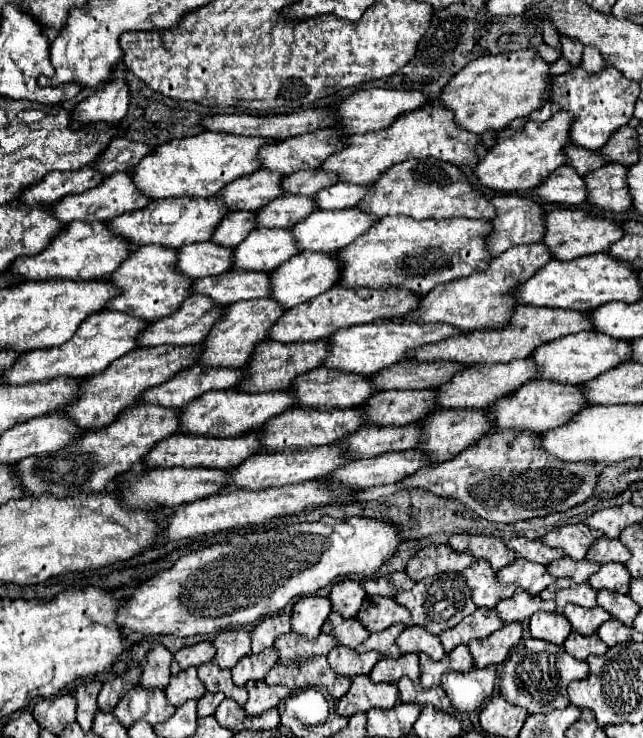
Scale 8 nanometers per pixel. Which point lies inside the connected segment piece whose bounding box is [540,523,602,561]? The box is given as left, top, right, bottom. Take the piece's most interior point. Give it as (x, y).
(575, 540)

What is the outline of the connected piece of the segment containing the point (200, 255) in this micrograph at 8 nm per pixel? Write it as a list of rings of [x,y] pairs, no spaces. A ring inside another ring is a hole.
[[[208,241],[208,243],[192,243],[180,247],[178,261],[174,267],[184,277],[198,279],[198,277],[226,273],[230,265],[232,265],[230,249]]]

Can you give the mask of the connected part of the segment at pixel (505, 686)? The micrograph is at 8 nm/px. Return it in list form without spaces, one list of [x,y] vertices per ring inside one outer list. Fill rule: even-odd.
[[[516,647],[500,671],[500,695],[508,703],[524,707],[528,713],[550,713],[554,709],[564,709],[570,703],[566,685],[574,679],[586,679],[586,675],[586,661],[576,661],[564,651],[564,647],[552,647],[540,653],[534,653],[526,647]]]

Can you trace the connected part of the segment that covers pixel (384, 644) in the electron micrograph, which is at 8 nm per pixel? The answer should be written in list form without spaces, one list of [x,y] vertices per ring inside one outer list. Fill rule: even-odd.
[[[392,625],[388,629],[380,631],[380,633],[372,633],[360,649],[362,651],[374,649],[374,651],[380,651],[380,655],[384,655],[384,657],[394,657],[396,659],[396,657],[402,655],[398,645],[396,645],[396,637],[402,633],[402,629],[404,629],[404,625]]]

